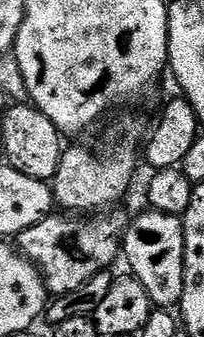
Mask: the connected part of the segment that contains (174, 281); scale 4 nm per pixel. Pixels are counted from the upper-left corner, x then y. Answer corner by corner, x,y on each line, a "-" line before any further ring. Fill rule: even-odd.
143,209
143,214
129,219
124,235
124,262
130,265
129,273
148,292
151,303
158,308
174,308
182,301
184,292
184,228
176,214

